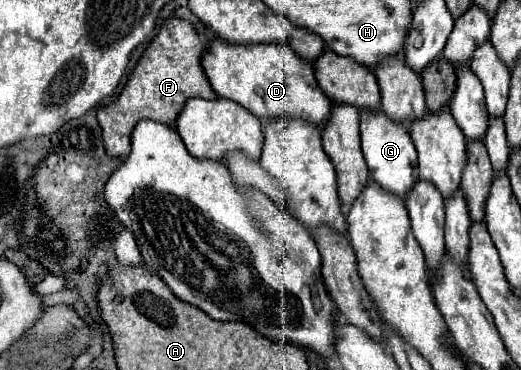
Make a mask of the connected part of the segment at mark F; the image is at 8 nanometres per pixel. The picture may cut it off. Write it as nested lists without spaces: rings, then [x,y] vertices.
[[[170,18],[160,26],[158,36],[152,40],[148,50],[142,54],[134,68],[126,88],[114,104],[98,110],[98,122],[104,134],[104,146],[108,156],[128,156],[132,150],[132,132],[140,120],[154,120],[164,126],[174,126],[178,114],[190,98],[216,100],[208,76],[202,68],[202,56],[206,46],[200,42],[194,28],[180,18]]]

